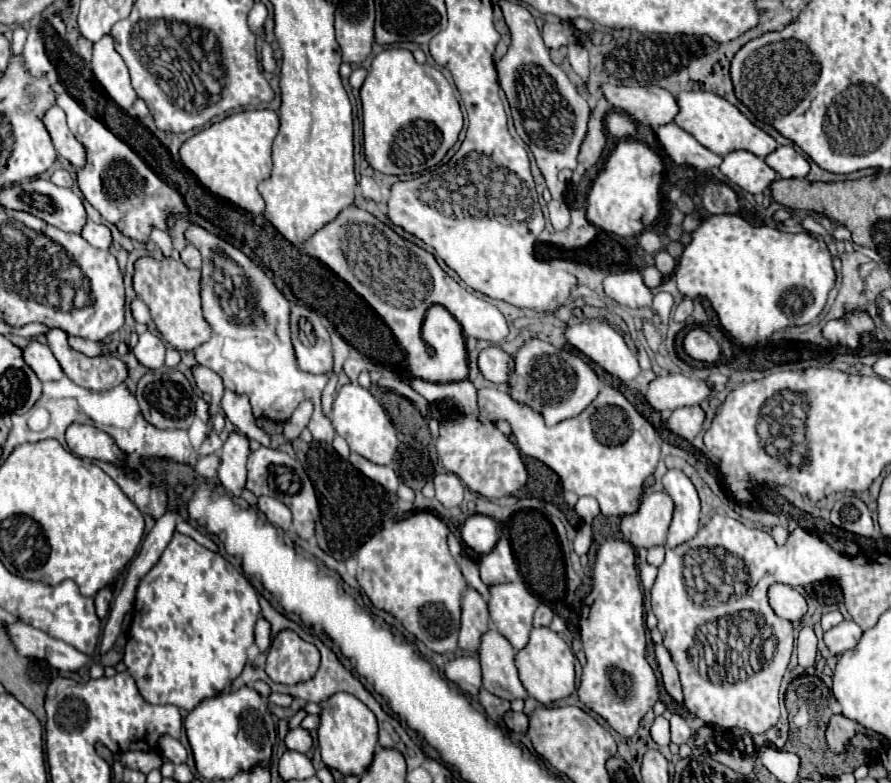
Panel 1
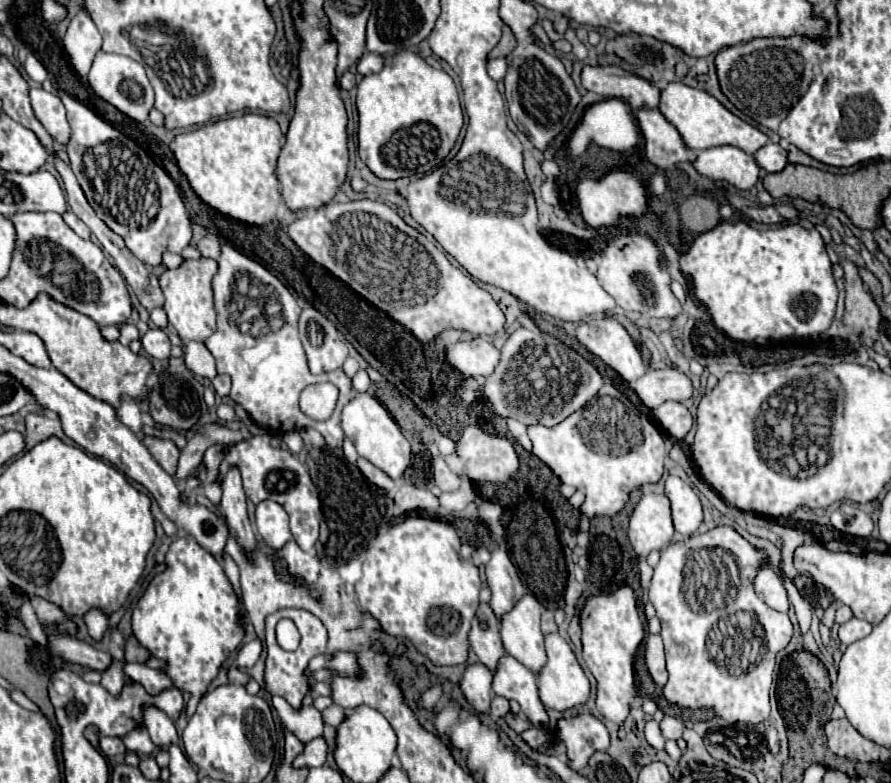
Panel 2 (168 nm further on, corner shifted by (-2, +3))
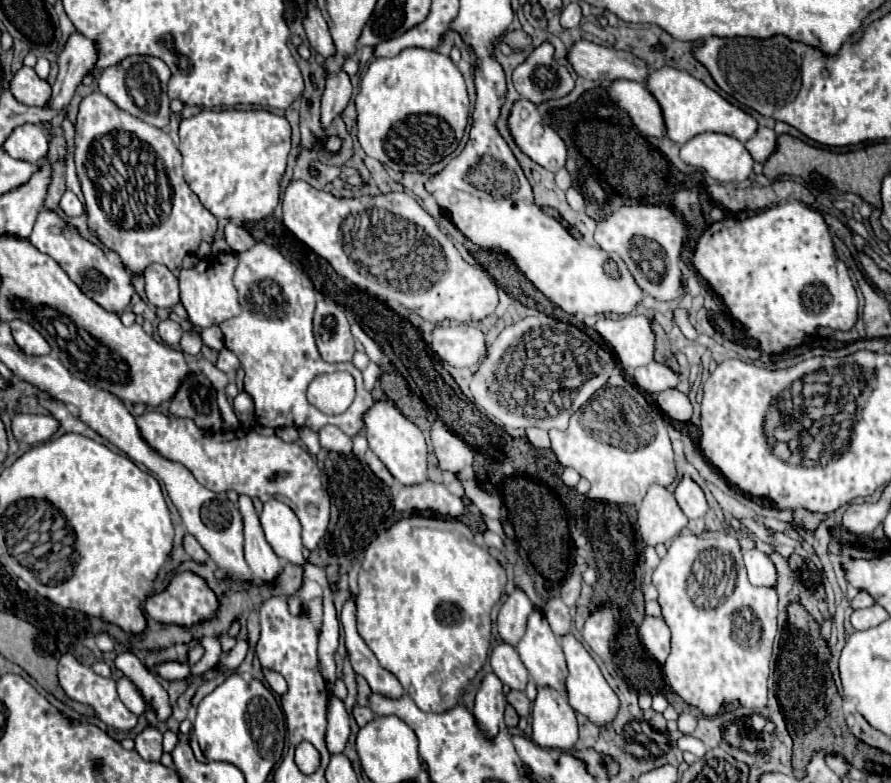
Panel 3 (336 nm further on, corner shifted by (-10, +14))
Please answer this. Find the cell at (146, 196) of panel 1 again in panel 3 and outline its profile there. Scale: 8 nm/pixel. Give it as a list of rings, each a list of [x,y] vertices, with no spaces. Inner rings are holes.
[[[101,92],[85,96],[79,104],[75,122],[75,164],[87,200],[89,230],[109,250],[117,252],[121,262],[133,272],[143,272],[151,262],[167,264],[169,270],[175,270],[181,266],[185,254],[195,254],[201,240],[213,242],[217,220],[187,186],[181,168],[181,154],[171,136],[165,130],[123,112]],[[105,138],[115,140],[113,154],[105,154]]]

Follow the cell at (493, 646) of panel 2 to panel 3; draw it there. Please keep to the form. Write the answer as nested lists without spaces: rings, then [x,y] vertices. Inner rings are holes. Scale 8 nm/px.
[[[499,642],[493,648],[489,660],[491,660],[493,672],[499,676],[499,680],[503,684],[507,684],[509,688],[515,688],[515,690],[525,690],[525,686],[529,682],[529,674],[527,674],[527,668],[523,666],[515,646],[511,646],[507,642]]]

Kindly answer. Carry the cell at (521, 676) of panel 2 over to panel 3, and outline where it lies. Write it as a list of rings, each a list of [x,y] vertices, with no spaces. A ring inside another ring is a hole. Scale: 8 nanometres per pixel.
[[[537,686],[531,740],[541,748],[573,748],[577,742],[575,710],[569,706],[563,692],[549,686]]]

